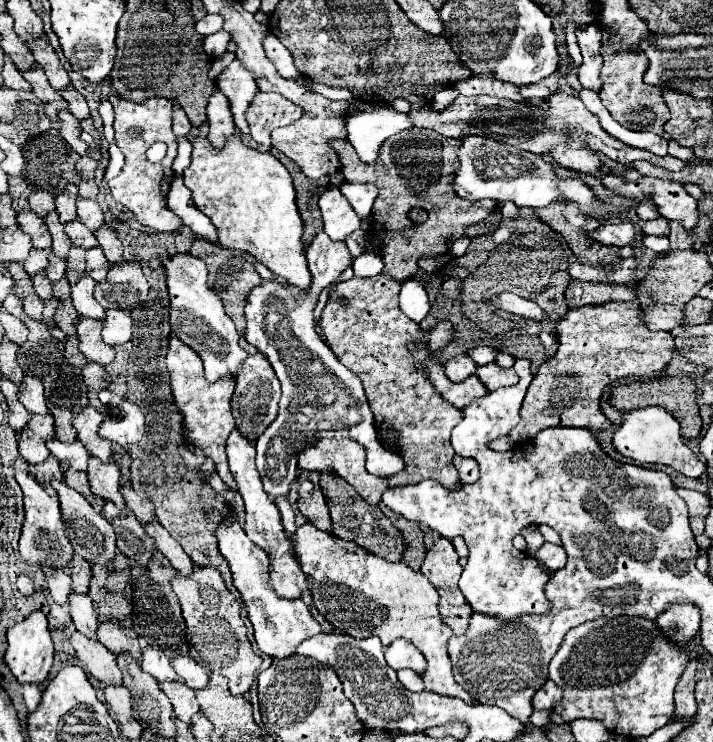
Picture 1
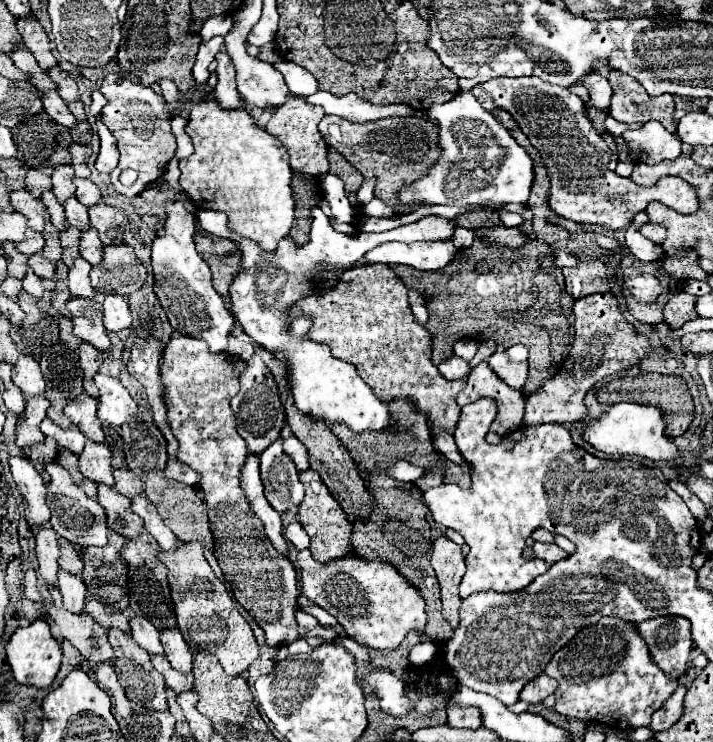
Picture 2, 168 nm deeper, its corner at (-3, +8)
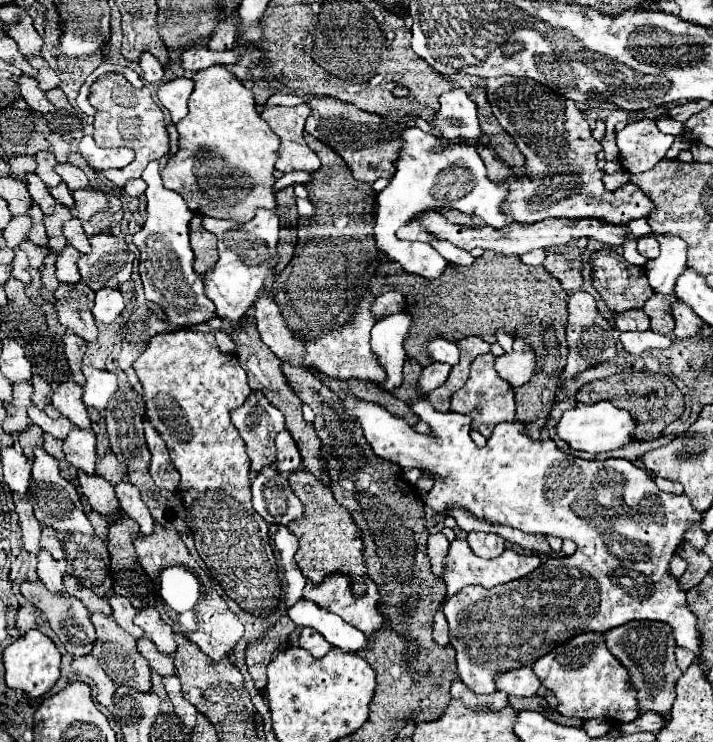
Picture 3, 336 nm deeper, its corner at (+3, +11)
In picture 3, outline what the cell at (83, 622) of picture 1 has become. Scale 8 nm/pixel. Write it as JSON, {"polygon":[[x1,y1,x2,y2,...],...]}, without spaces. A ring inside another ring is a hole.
{"polygon":[[46,549,38,553,38,579,46,585,48,591,58,593,62,591,62,577,64,577,64,561,54,561]]}

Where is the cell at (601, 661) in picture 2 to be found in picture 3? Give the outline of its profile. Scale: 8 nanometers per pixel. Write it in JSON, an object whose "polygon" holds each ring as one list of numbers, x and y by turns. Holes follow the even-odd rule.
{"polygon":[[580,633,540,657,532,671,558,697,558,713,576,719,606,717,612,723,630,723,638,717,636,691,628,685,626,667,606,649,602,633]]}

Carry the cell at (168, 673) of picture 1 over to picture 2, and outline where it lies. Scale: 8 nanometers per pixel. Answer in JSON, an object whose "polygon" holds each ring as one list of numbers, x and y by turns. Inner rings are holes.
{"polygon":[[134,616,130,620,130,628,132,628,132,638,150,654,164,654,162,644,160,644,160,634,158,630,150,624,150,622,140,622,140,616]]}

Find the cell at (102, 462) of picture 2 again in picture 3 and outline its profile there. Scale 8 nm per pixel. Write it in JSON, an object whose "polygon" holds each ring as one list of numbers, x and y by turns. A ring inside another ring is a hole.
{"polygon":[[72,427,68,437,64,439,64,447,62,447,66,461,72,463,74,467,86,471,86,473,94,473,94,465,96,465,96,437,90,429,78,429]]}

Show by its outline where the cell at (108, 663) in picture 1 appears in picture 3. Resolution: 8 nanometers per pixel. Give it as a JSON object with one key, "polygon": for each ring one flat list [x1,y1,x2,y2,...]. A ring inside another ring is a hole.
{"polygon":[[24,581,20,585,20,591,26,599,30,599,48,619,52,631,58,635,58,639,62,641,64,649,74,655,74,657,80,657,80,655,88,655,94,647,94,641,96,641,96,631,90,623,90,613,86,611,84,603,76,597,70,597,66,593,50,593,40,581]]}

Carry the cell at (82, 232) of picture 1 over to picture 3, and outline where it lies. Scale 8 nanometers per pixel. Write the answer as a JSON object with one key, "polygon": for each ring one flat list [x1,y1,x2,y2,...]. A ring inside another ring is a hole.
{"polygon":[[60,183,60,185,56,185,56,187,48,189,48,191,50,191,50,195,52,195,60,205,64,205,64,207,72,207,72,205,74,205,72,195,70,195,70,189,66,187,66,183]]}

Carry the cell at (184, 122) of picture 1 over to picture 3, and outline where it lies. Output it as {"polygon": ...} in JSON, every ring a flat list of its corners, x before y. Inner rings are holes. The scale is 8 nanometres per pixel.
{"polygon":[[142,53,140,55,140,67,142,67,142,71,144,71,144,79,148,81,148,83,158,83,160,79,162,79,162,75,164,75,164,67,162,67,162,63,152,55,152,53]]}

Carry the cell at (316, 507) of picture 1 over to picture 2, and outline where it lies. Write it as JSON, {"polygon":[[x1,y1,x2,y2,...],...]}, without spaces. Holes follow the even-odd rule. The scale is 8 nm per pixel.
{"polygon":[[304,470,300,472,300,480,306,488,304,500,300,504,298,510,298,518,302,528,308,532,310,536,310,550,312,556,318,562,328,562,334,558,344,556,346,552,350,552,352,544,350,544,350,534,352,534,352,522,348,520,348,516,342,512,342,508,338,506,338,502,332,498,332,494,328,492,328,488,322,484,320,474,316,470]]}

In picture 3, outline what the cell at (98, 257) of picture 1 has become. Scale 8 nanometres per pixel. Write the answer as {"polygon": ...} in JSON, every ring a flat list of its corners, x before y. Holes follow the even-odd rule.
{"polygon":[[78,219,66,221,66,223,62,225,62,233,64,233,64,237,68,239,68,243,70,243,74,249,78,249,80,253,88,253,88,251,90,251,88,237,86,237,86,233,84,233,84,229,82,229,82,223,80,223]]}

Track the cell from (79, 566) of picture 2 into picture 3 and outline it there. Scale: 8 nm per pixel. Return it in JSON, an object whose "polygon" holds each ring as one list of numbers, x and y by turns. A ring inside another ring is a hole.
{"polygon":[[42,527,42,539,40,539,40,545,42,549,48,549,48,553,54,557,54,559,62,559,62,543,58,539,58,533,50,527]]}

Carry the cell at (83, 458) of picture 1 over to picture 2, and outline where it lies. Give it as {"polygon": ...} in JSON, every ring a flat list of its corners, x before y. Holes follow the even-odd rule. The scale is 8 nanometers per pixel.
{"polygon":[[46,418,46,420,40,424,40,428,42,428,44,436,54,438,60,448,66,448,66,450,72,452,72,454,80,454,80,452,84,450,86,438,84,438,84,434,82,434,76,426,70,426,70,428,66,428,66,430,62,430,60,426,52,424,50,418]]}

